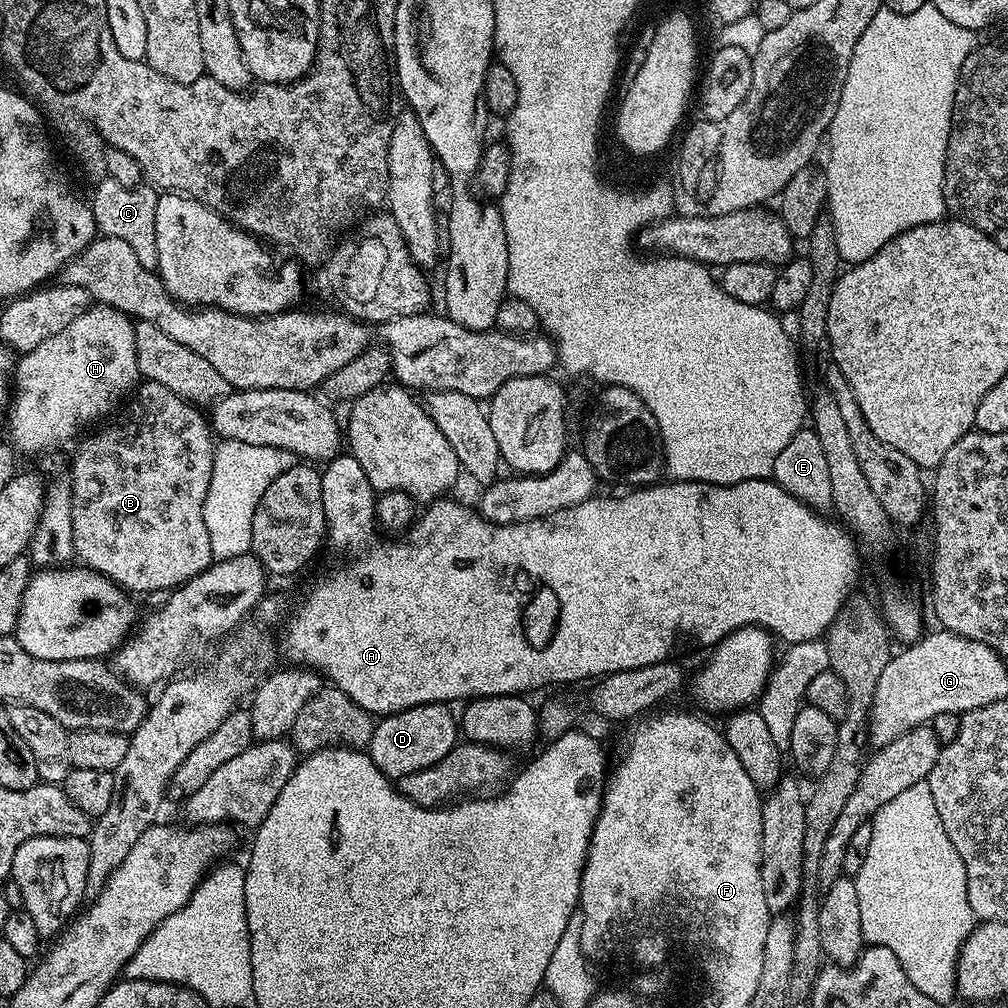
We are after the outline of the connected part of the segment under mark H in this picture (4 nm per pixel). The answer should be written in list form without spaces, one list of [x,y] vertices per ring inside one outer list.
[[[97,303],[95,306],[89,306],[85,312],[78,314],[78,318],[74,318],[74,322],[70,322],[70,326],[58,330],[58,334],[53,334],[51,338],[46,338],[46,342],[38,342],[38,346],[34,346],[34,350],[23,353],[15,361],[14,364],[14,395],[10,400],[10,411],[8,414],[7,427],[12,428],[10,439],[17,453],[36,452],[43,453],[45,450],[52,450],[55,444],[64,444],[79,428],[84,428],[87,424],[92,424],[95,420],[103,421],[108,411],[127,394],[128,391],[135,389],[138,384],[140,371],[138,370],[138,362],[136,361],[136,347],[134,346],[134,334],[136,333],[133,321],[125,312],[120,312],[117,308],[112,308],[108,304]]]

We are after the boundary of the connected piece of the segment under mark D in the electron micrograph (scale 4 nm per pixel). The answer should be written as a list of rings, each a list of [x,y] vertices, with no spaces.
[[[423,704],[379,717],[366,747],[374,766],[386,777],[399,778],[414,774],[414,770],[426,770],[426,766],[434,766],[434,762],[442,762],[458,743],[458,720],[448,708],[451,707],[444,704]]]

